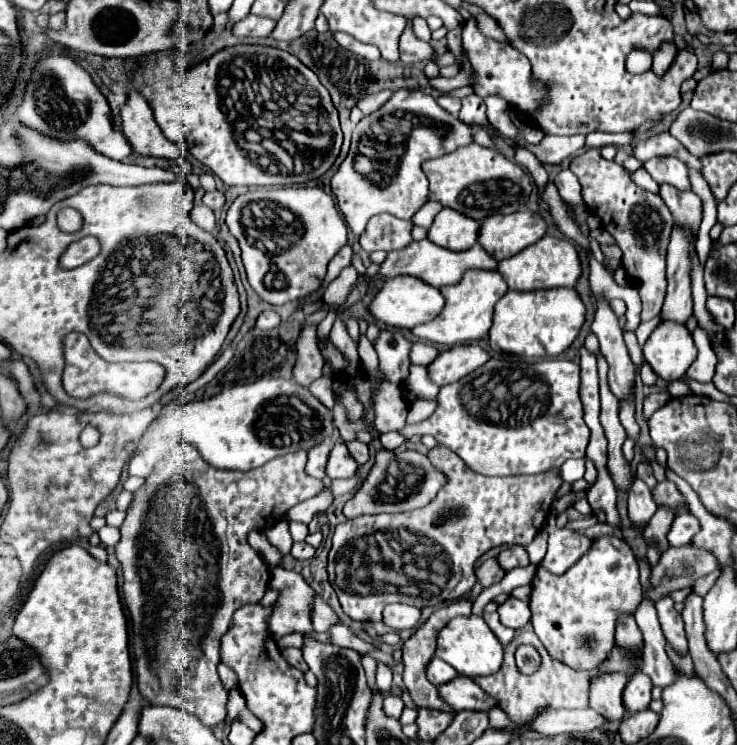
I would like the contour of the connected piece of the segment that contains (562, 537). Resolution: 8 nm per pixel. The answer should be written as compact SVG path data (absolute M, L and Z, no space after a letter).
M550 513L543 530L548 531L548 553L538 563L538 567L550 569L550 573L566 573L590 547L590 539L582 533L570 529L558 529L555 523L556 514Z

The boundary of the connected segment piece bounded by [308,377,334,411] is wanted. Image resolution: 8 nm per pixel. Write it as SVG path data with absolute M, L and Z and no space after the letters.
M316 379L310 387L310 393L326 407L326 409L334 409L334 393L332 393L332 381L328 381L328 379Z

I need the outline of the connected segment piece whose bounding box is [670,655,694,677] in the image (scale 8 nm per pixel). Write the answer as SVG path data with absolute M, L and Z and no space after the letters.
M670 657L672 659L672 663L676 665L676 669L680 669L684 675L688 675L688 677L692 677L694 675L694 667L692 667L692 659L690 657Z

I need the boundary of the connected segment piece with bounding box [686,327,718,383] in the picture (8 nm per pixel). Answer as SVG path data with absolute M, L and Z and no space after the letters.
M696 327L696 331L692 333L692 337L694 337L694 345L698 349L698 355L696 355L694 363L690 365L686 377L694 379L698 383L710 383L712 377L714 377L714 367L716 367L716 359L718 357L712 351L712 345L708 343L706 333L700 327Z

